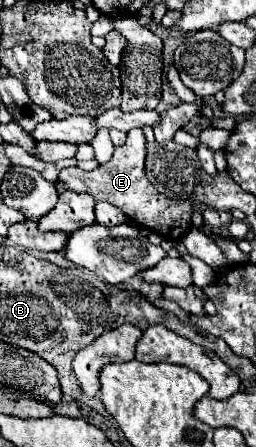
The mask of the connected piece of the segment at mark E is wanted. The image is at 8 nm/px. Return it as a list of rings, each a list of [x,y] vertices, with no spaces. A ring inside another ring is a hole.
[[[132,129],[128,133],[128,139],[124,145],[116,147],[112,159],[108,163],[102,163],[98,169],[86,173],[80,167],[66,167],[58,175],[58,183],[62,183],[66,189],[76,193],[88,193],[96,201],[108,201],[116,207],[120,207],[130,221],[134,221],[140,227],[148,227],[162,237],[176,241],[180,239],[192,225],[192,201],[174,201],[158,191],[148,183],[146,171],[146,137],[142,129]]]

